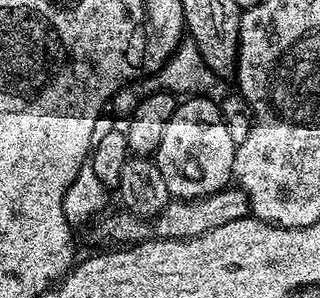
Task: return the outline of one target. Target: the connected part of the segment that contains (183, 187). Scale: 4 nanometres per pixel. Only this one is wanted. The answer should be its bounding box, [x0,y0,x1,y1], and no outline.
[154,94,238,200]

